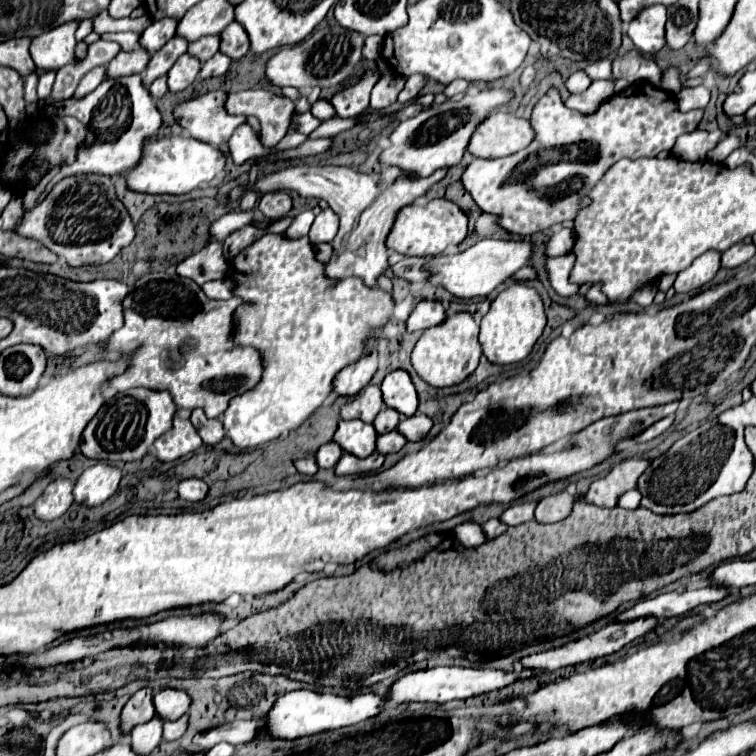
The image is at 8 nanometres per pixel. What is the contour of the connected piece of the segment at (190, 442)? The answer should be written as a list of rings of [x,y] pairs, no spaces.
[[[174,416],[174,426],[154,442],[154,456],[158,462],[174,462],[186,454],[196,452],[202,446],[198,432],[190,420]]]

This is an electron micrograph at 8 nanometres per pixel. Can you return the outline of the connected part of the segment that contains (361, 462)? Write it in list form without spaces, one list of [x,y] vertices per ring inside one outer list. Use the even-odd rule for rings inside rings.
[[[374,452],[374,454],[368,456],[368,458],[356,458],[356,456],[352,456],[352,454],[344,454],[344,456],[338,460],[334,472],[336,472],[338,476],[346,476],[346,474],[366,474],[366,472],[378,470],[378,468],[382,466],[382,462],[384,462],[384,456],[382,456],[380,452]]]

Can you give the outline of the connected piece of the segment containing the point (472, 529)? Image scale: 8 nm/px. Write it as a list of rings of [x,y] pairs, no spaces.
[[[466,522],[466,524],[456,526],[456,528],[454,528],[454,534],[456,534],[456,538],[458,538],[464,546],[468,546],[468,548],[476,548],[476,546],[480,546],[480,544],[486,542],[482,528],[480,528],[478,524],[472,524],[472,522]]]

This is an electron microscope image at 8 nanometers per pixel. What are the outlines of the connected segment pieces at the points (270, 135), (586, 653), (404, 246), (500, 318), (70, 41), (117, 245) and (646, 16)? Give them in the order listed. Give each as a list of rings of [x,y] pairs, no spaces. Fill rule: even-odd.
[[[262,88],[230,92],[224,108],[228,114],[256,116],[261,126],[258,137],[265,148],[272,150],[288,130],[295,103],[286,96]]]
[[[644,616],[640,620],[632,620],[632,622],[626,622],[626,624],[610,624],[606,628],[602,628],[600,632],[592,634],[592,636],[586,636],[586,638],[580,638],[580,640],[574,640],[574,642],[568,642],[560,648],[554,648],[554,650],[546,650],[546,652],[540,652],[540,654],[532,654],[528,658],[522,658],[522,666],[524,668],[542,668],[542,670],[558,670],[558,668],[566,668],[566,666],[576,666],[576,664],[582,664],[582,662],[590,662],[590,660],[596,660],[596,658],[604,658],[604,656],[610,656],[618,650],[622,650],[626,644],[642,638],[644,634],[648,634],[650,630],[654,630],[658,626],[658,618],[656,616]]]
[[[438,198],[426,206],[410,204],[400,210],[392,232],[388,234],[386,246],[404,256],[438,256],[448,246],[458,246],[468,232],[468,216],[450,200]]]
[[[514,282],[496,296],[496,300],[490,304],[488,314],[480,324],[478,342],[482,346],[482,354],[492,364],[500,364],[500,366],[520,362],[532,352],[534,344],[544,332],[544,326],[546,326],[546,314],[538,292],[526,286],[524,282]]]
[[[72,20],[72,24],[62,24],[60,28],[52,28],[52,32],[44,32],[44,36],[32,38],[30,56],[36,68],[58,70],[64,64],[74,62],[76,28],[78,28],[78,20]]]
[[[80,174],[62,178],[42,204],[24,212],[16,232],[42,242],[50,252],[64,258],[70,266],[96,266],[110,262],[136,236],[128,210],[116,198],[114,182],[102,174]]]
[[[656,4],[644,8],[636,16],[636,20],[630,22],[628,36],[634,42],[636,50],[642,54],[656,54],[664,44],[664,24],[666,24],[666,8]]]

